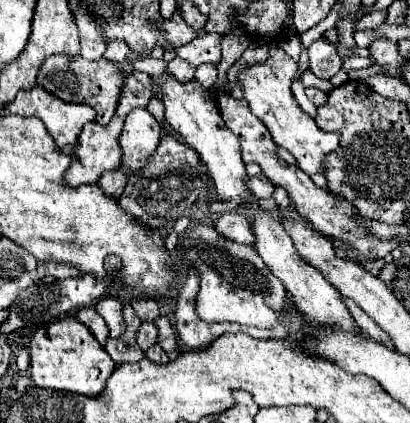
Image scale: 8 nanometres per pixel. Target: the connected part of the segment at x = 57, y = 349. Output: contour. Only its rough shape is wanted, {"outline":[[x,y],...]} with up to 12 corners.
{"outline":[[72,316],[40,328],[28,348],[42,388],[94,398],[116,370]]}

